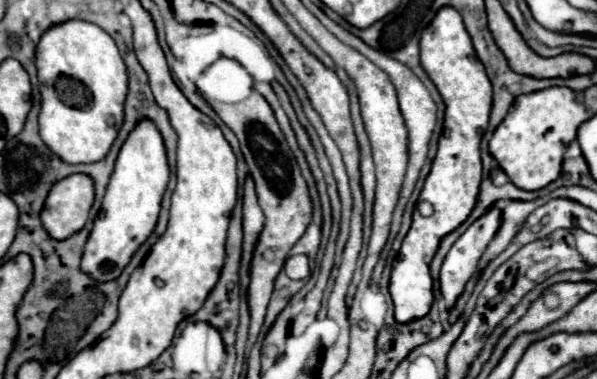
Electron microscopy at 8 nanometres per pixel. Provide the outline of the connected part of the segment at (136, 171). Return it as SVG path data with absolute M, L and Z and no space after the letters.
M142 118L130 130L116 158L116 166L102 200L102 212L98 220L94 220L94 228L84 248L80 266L84 266L86 274L92 274L92 278L96 278L98 282L108 282L120 276L124 266L130 262L132 254L152 234L156 226L168 178L170 170L162 134L158 132L152 120Z

